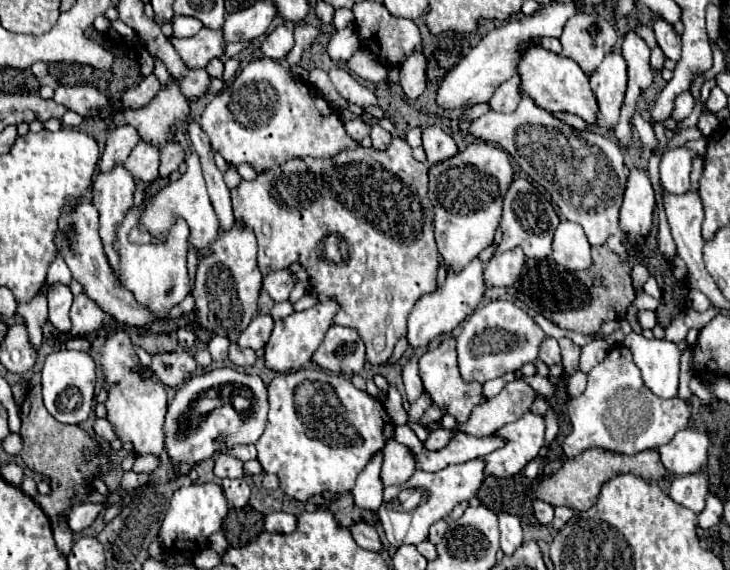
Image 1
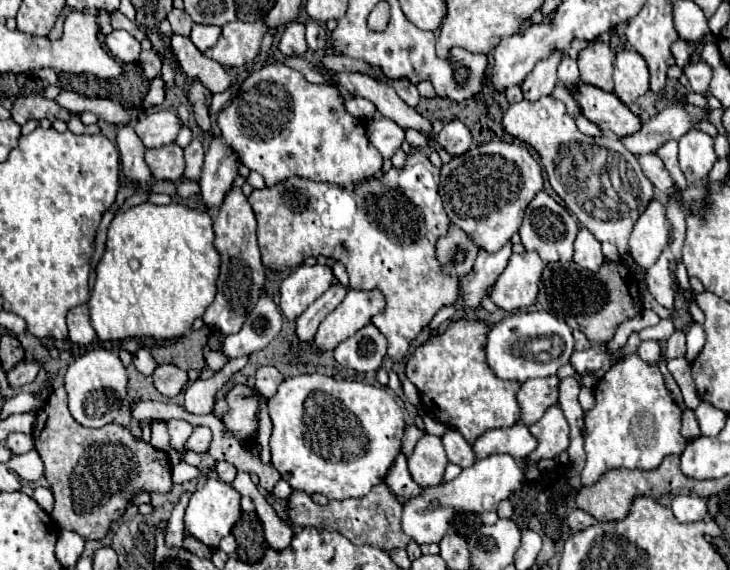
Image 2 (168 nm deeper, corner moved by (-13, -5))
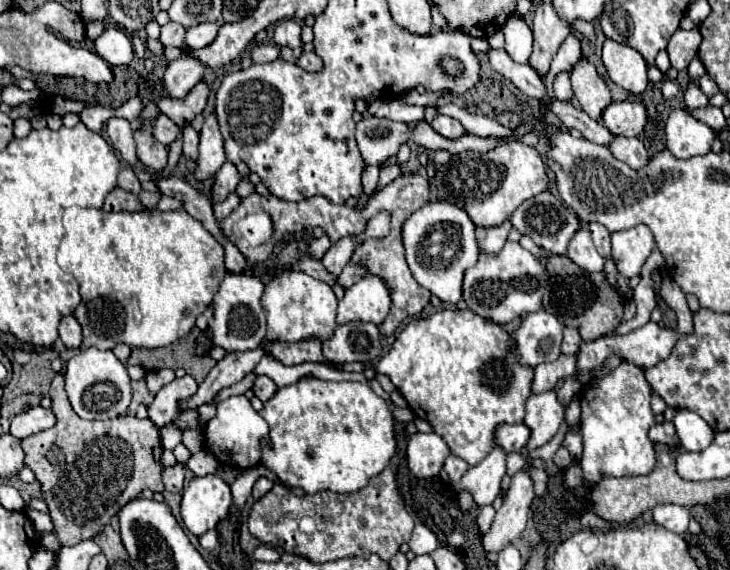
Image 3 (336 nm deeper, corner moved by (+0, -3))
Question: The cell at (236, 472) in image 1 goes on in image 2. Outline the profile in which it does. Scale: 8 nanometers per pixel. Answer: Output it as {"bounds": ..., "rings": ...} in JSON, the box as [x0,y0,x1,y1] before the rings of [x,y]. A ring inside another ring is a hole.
{"bounds":[214,462,236,484],"rings":[[[216,462],[214,470],[218,472],[218,478],[222,482],[226,482],[226,484],[232,484],[232,480],[236,478],[236,468],[232,464],[228,464],[228,462]]]}

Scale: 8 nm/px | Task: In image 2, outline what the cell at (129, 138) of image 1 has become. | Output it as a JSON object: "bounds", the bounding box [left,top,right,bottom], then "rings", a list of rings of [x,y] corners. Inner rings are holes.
{"bounds":[136,110,180,148],"rings":[[[156,110],[148,112],[136,120],[136,134],[144,142],[146,148],[158,148],[158,142],[174,142],[180,132],[180,118],[170,110]]]}

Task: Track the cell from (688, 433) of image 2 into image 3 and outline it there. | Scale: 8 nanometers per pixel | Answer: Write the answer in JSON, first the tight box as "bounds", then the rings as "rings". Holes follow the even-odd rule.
{"bounds":[649,422,681,448],"rings":[[[661,422],[661,424],[655,424],[651,430],[649,430],[649,438],[653,442],[663,442],[663,444],[669,444],[673,448],[679,448],[681,446],[681,440],[675,432],[675,426],[673,422]]]}

